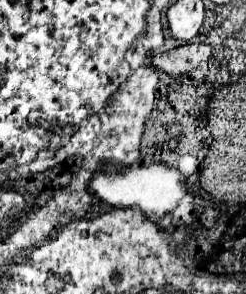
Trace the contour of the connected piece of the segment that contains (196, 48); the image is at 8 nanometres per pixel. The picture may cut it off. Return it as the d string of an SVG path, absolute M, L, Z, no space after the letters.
M185 43L171 51L159 53L153 57L153 65L165 71L171 77L179 77L191 69L195 69L201 61L211 57L211 47L203 43Z

